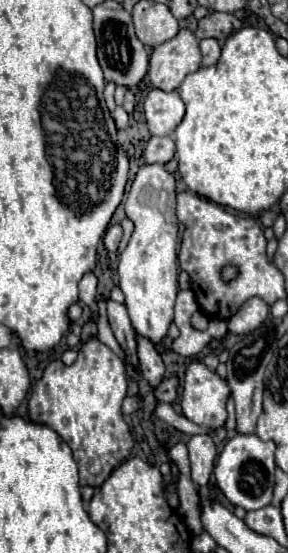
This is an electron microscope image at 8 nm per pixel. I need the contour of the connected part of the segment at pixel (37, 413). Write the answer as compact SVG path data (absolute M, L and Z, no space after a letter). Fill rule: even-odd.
M96 338L82 344L72 366L64 366L60 360L56 360L32 386L28 400L28 418L52 428L70 446L78 464L80 486L92 486L98 490L114 466L122 462L134 446L128 424L122 418L124 396L124 362Z

